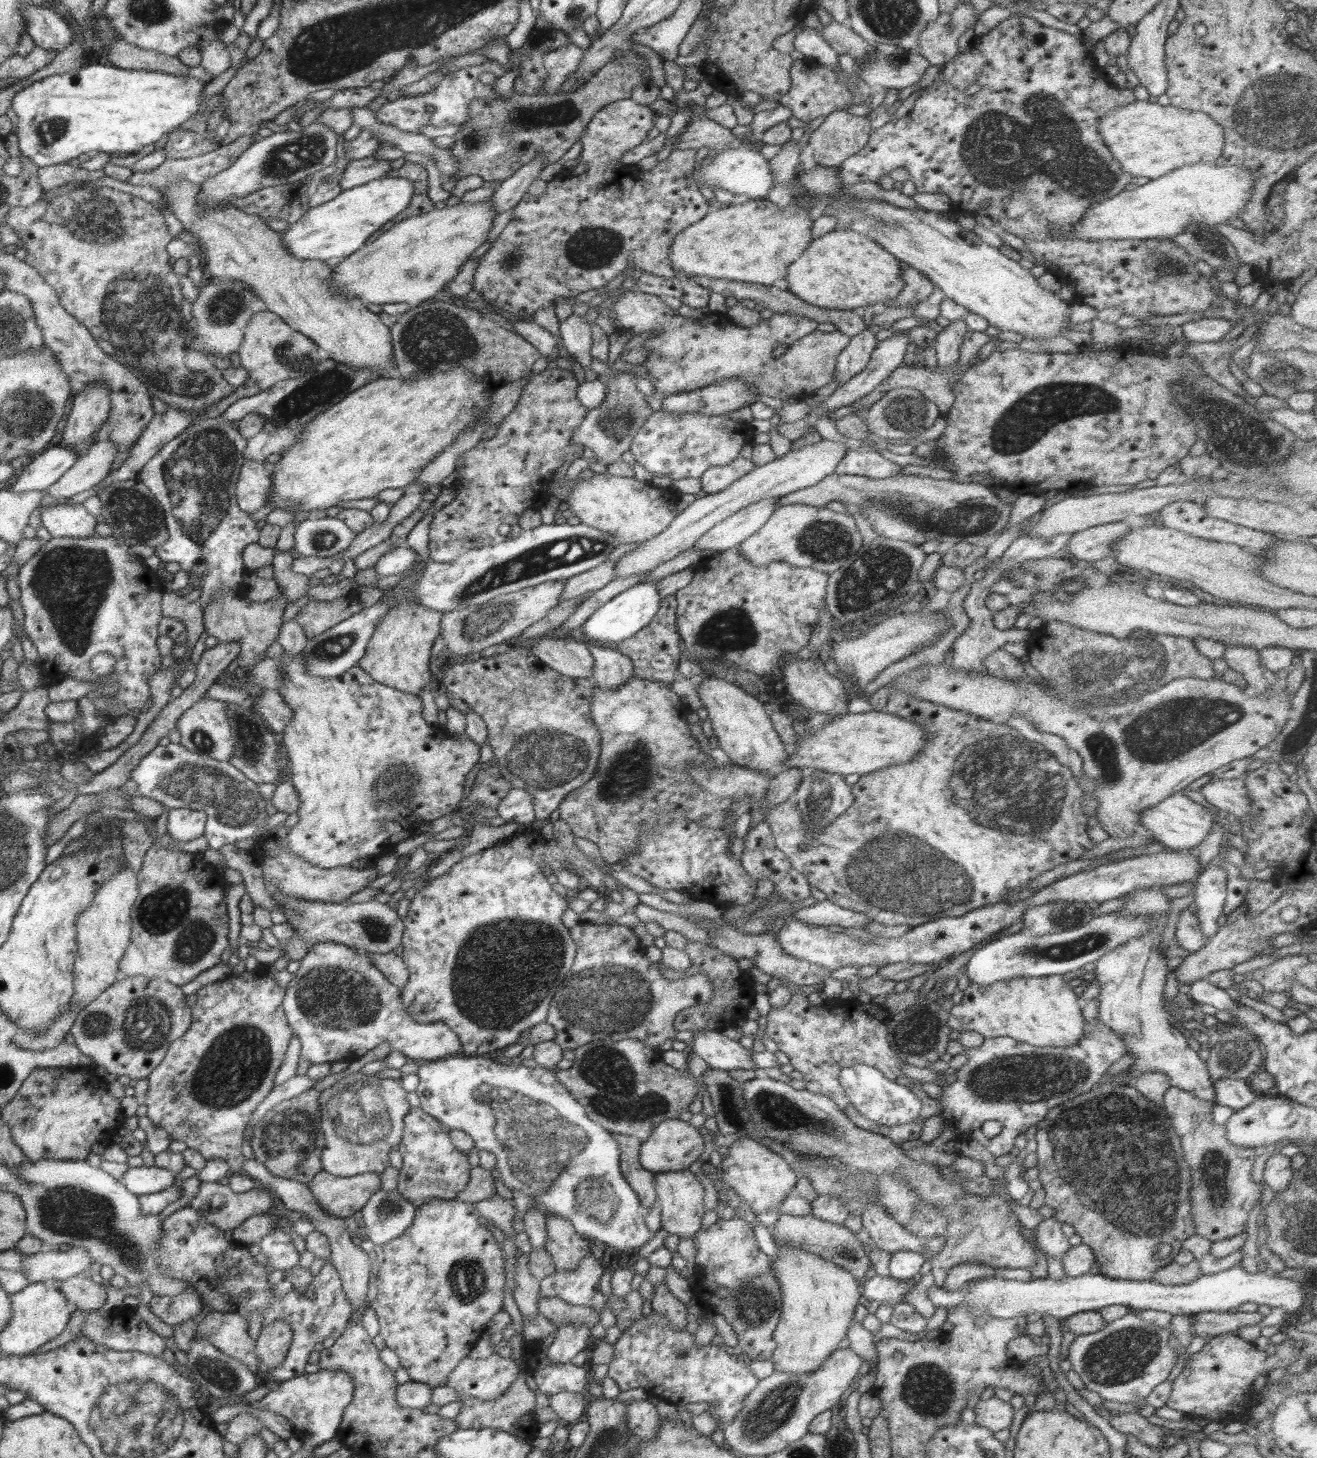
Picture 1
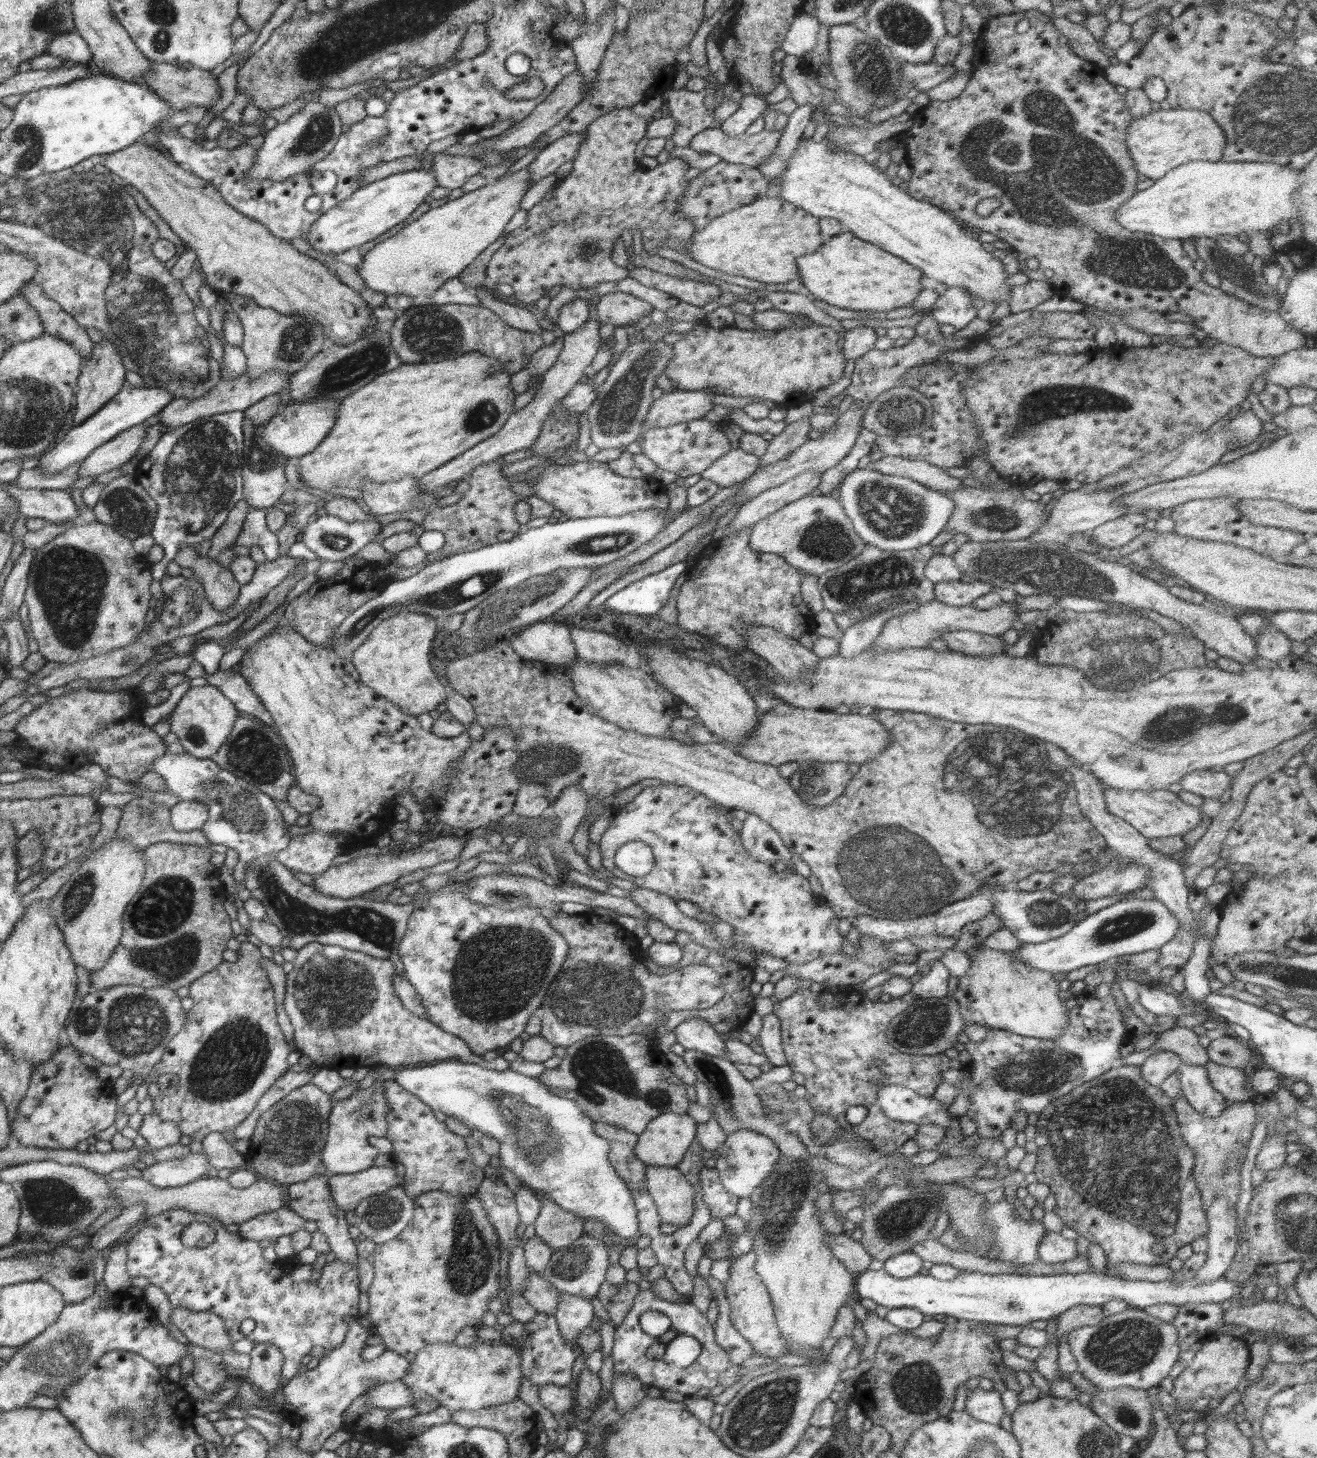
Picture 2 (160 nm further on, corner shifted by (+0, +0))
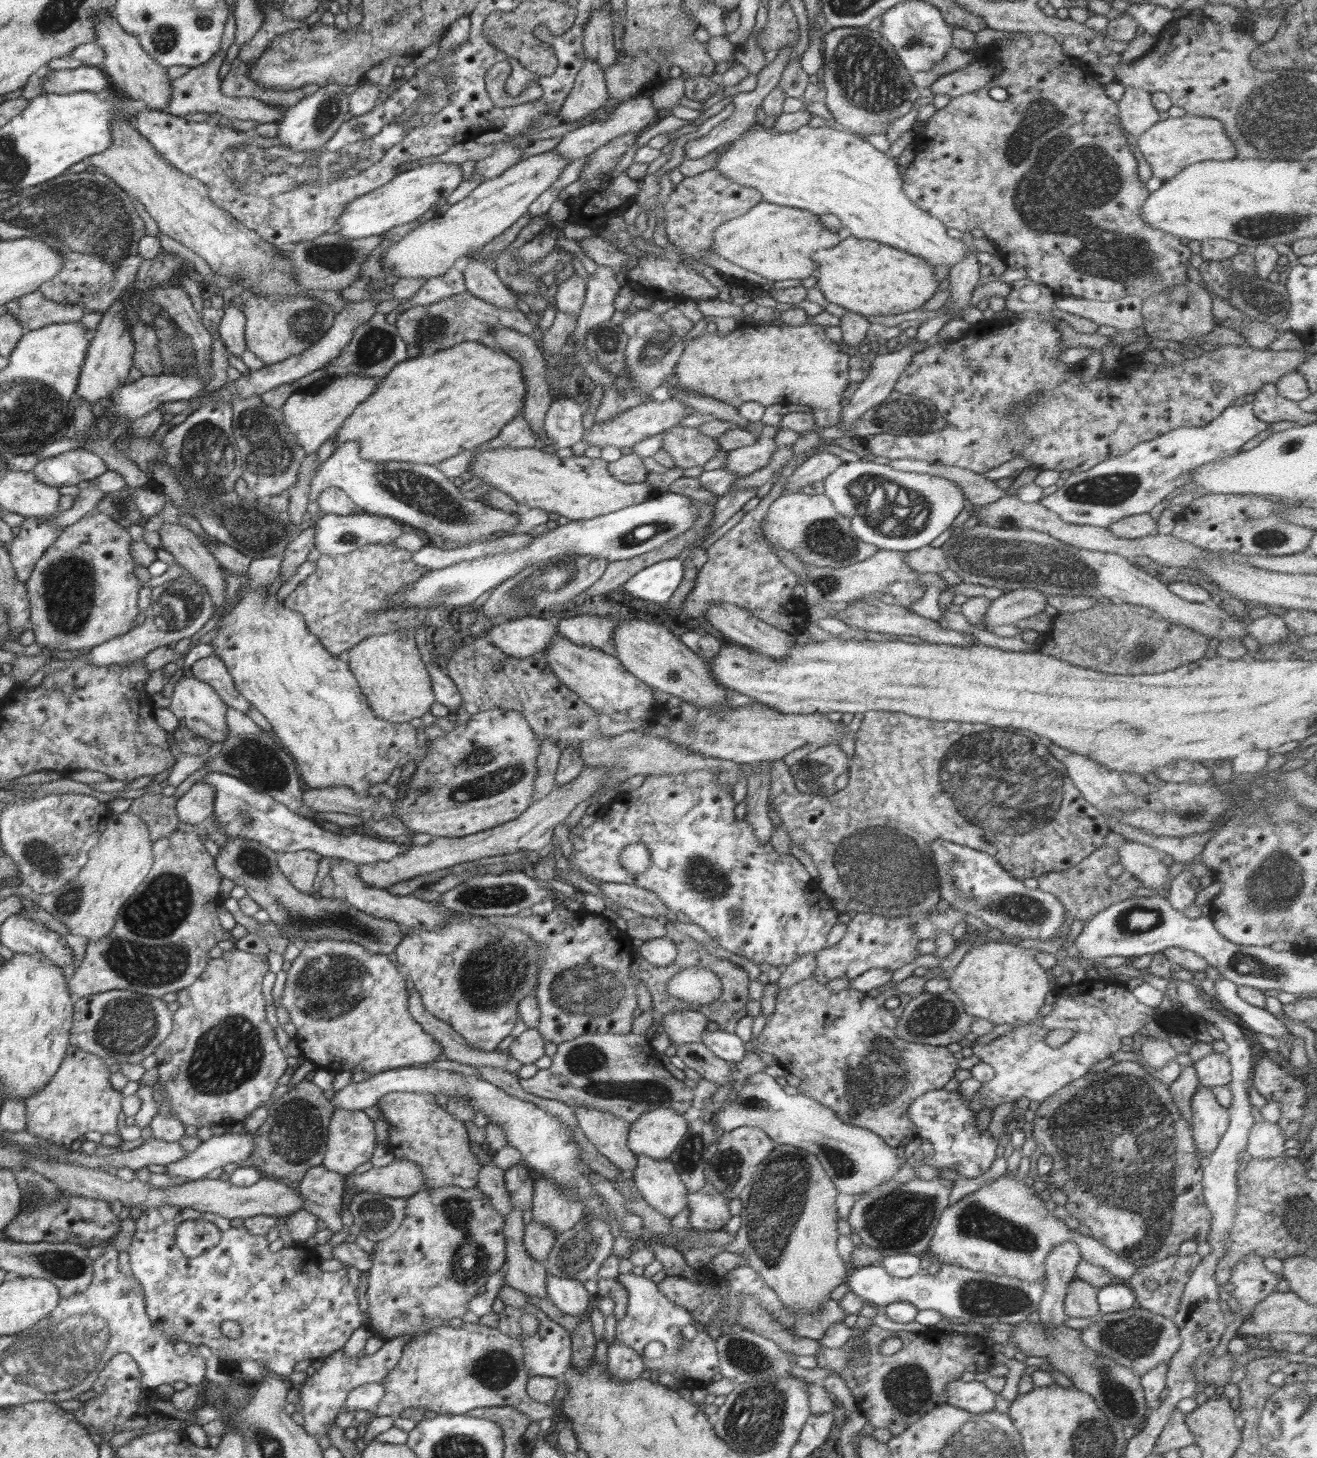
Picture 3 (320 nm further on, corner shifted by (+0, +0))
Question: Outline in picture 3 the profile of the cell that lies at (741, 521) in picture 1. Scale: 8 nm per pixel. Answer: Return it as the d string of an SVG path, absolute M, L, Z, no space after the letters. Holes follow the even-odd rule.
M822 452L809 456L790 475L785 484L784 493L800 493L802 487L812 482L823 482L833 474L842 463L842 457L836 454Z

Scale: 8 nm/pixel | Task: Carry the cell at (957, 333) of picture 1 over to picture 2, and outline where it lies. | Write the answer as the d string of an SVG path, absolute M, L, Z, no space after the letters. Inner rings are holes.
M948 287L934 303L932 316L939 324L948 324L960 331L977 317L972 301L971 294L962 287Z

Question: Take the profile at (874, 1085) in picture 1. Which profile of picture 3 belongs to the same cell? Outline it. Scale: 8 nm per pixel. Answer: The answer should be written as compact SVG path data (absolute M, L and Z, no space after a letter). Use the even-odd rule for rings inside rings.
M929 1090L912 1101L907 1108L909 1119L916 1125L916 1136L929 1140L934 1154L924 1156L924 1163L936 1169L953 1169L965 1178L976 1178L990 1169L996 1160L998 1143L990 1131L980 1131L975 1113L964 1103L958 1091Z

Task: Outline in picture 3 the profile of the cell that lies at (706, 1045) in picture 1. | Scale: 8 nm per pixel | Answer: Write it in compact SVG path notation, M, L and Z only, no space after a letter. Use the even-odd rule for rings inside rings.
M672 1011L662 1017L661 1025L674 1044L700 1043L710 1020L706 1011Z

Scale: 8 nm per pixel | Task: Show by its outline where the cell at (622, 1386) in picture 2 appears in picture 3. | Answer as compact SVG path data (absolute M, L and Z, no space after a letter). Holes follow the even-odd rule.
M616 1340L607 1349L607 1368L617 1383L636 1380L644 1372L644 1361L632 1348Z

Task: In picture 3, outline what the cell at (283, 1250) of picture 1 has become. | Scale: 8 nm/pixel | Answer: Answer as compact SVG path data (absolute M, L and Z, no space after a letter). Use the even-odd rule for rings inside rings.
M162 1205L160 1208L146 1208L140 1214L140 1218L136 1220L136 1233L132 1239L132 1242L127 1250L129 1254L128 1264L125 1266L132 1269L133 1275L137 1282L142 1286L144 1292L144 1299L146 1304L146 1312L150 1317L150 1320L153 1322L153 1326L158 1330L161 1330L164 1334L167 1334L172 1341L176 1342L177 1340L183 1340L188 1344L194 1346L208 1346L211 1351L220 1356L223 1359L235 1359L236 1361L242 1360L252 1360L256 1362L261 1367L264 1367L267 1371L274 1372L282 1376L290 1376L292 1372L295 1371L295 1366L298 1362L302 1360L315 1360L318 1358L325 1358L330 1356L333 1352L340 1350L346 1344L346 1341L350 1338L350 1335L356 1330L356 1328L368 1327L369 1324L369 1314L365 1315L360 1311L359 1300L357 1292L350 1286L347 1271L347 1265L336 1272L327 1272L321 1270L319 1267L320 1259L315 1248L305 1247L302 1243L294 1244L292 1247L280 1249L277 1252L271 1252L268 1249L268 1241L265 1236L252 1236L246 1228L232 1228L230 1226L230 1219L222 1218L218 1214L211 1214L208 1212L198 1212L198 1210L192 1210L192 1208L176 1208L177 1206L172 1205ZM202 1219L204 1221L212 1222L216 1227L220 1228L221 1239L219 1240L216 1246L212 1247L212 1250L201 1254L197 1257L189 1257L185 1255L176 1244L175 1241L175 1231L176 1228L185 1221L188 1220L197 1220ZM224 1320L236 1320L242 1329L242 1335L237 1339L229 1338L225 1336L220 1330L220 1324Z

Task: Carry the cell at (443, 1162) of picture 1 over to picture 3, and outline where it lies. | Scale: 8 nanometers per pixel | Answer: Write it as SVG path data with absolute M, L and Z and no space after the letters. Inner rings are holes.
M389 1092L377 1102L383 1116L390 1124L389 1152L395 1159L414 1162L424 1174L424 1186L446 1188L458 1186L462 1190L477 1187L481 1165L471 1152L469 1134L463 1122L450 1116L436 1103L430 1093Z

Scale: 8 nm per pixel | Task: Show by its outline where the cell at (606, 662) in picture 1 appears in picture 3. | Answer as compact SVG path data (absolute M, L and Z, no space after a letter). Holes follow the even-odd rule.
M591 613L556 620L559 633L568 640L601 651L604 646L610 646L610 650L613 648L611 634L616 623L617 621L607 616L596 616Z

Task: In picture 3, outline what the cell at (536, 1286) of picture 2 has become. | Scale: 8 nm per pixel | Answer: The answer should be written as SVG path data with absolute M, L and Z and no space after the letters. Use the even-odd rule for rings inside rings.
M513 1205L512 1214L504 1219L505 1283L528 1298L548 1298L544 1263L534 1260L524 1248L525 1225L523 1212Z

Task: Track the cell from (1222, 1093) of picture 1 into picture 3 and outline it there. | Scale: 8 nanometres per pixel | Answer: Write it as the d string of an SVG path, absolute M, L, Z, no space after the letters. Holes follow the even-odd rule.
M1210 1053L1194 1062L1193 1067L1200 1086L1226 1086L1231 1081L1231 1064L1224 1054Z

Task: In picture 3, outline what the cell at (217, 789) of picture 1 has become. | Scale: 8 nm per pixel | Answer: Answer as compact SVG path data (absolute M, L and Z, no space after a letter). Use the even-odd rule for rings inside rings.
M210 772L198 780L208 783L216 791L214 798L214 813L216 822L224 830L227 837L242 837L255 840L277 854L298 852L299 850L314 850L318 854L343 859L354 864L368 864L379 860L392 860L395 856L406 852L410 844L398 845L393 840L382 840L356 832L346 836L332 833L317 825L316 821L304 819L298 814L287 810L280 802L276 802L269 794L254 790L247 782L220 772Z

